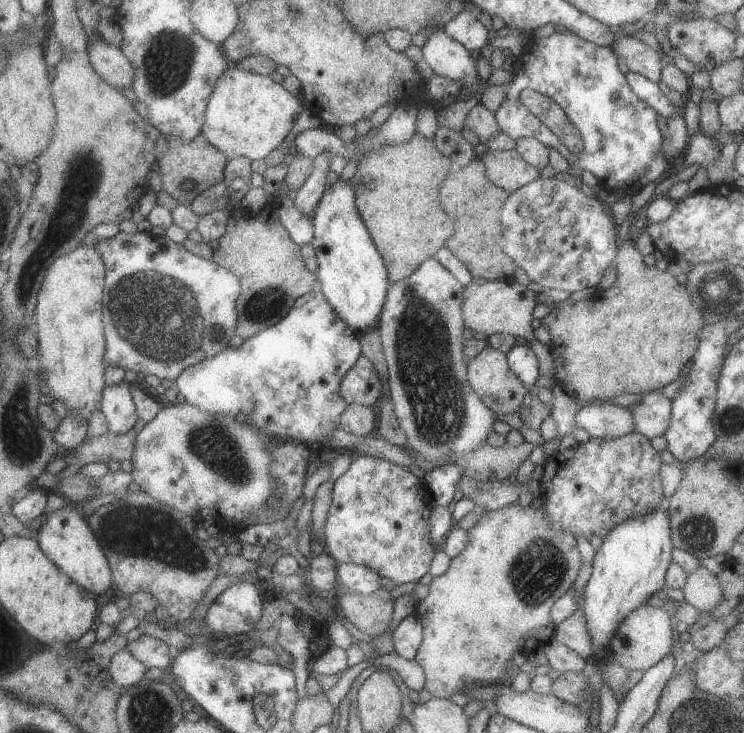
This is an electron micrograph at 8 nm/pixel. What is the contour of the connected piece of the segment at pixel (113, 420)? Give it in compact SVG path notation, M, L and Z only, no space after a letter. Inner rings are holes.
M127 381L105 388L100 403L113 436L129 432L140 418L131 394L131 383Z

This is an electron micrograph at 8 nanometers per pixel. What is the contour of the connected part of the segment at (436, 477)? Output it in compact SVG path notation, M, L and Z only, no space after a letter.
M460 465L433 467L431 471L427 471L421 479L425 482L425 487L431 492L434 506L447 506L455 492L460 478L463 474L463 468Z

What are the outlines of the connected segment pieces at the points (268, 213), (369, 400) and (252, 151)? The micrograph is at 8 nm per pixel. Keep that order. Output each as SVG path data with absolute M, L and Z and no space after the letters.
M271 203L259 214L243 208L232 208L227 232L218 241L218 249L213 252L213 259L232 270L242 282L242 292L238 300L237 335L243 341L281 322L293 310L297 300L312 292L313 284L319 278L315 271L307 268L301 247L282 225L279 204Z
M360 355L351 370L345 373L341 382L341 396L346 404L376 407L380 399L382 383L376 368L368 358Z
M236 66L227 70L217 82L202 133L213 146L225 152L229 160L239 157L252 161L266 159L291 134L297 114L305 108L300 94L291 94L283 83Z

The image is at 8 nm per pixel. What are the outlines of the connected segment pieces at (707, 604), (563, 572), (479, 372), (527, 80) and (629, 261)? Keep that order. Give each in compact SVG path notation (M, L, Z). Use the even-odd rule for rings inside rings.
M698 567L686 574L682 588L684 601L701 612L709 612L721 604L723 592L719 580L706 567Z
M515 502L481 514L467 530L467 546L450 558L444 574L431 579L427 596L415 605L423 640L414 659L423 670L423 688L433 698L447 699L455 693L469 696L476 686L495 685L502 674L513 672L511 657L515 651L526 653L549 642L554 634L549 610L559 596L572 588L581 568L575 540L569 532L551 530L547 516L531 504L523 508Z
M487 345L475 358L467 361L466 378L474 394L491 412L497 416L513 414L519 410L523 396L529 390L511 372L507 364L506 354Z
M569 31L553 32L550 36L537 39L531 37L522 46L522 51L513 57L511 71L507 92L497 106L497 110L493 112L500 132L504 132L515 140L521 137L535 138L541 144L547 145L548 149L557 150L569 165L574 166L587 176L593 174L599 182L608 184L610 188L605 188L605 190L611 190L611 193L617 195L637 192L647 184L661 178L666 171L674 170L670 160L665 160L665 156L661 154L663 138L661 138L661 132L657 126L657 112L631 92L624 74L617 66L616 54L613 53L610 46L595 46ZM524 88L545 94L565 112L569 122L577 128L583 138L581 154L573 154L567 150L561 141L543 125L543 122L539 122L537 117L521 104L518 97L519 92Z
M618 238L614 262L615 282L605 290L598 290L590 298L553 302L545 298L545 294L535 293L536 304L553 304L551 312L540 320L551 336L549 349L555 368L552 377L562 386L565 394L583 402L583 407L604 403L622 393L659 391L667 383L673 382L684 364L695 354L704 325L700 308L695 308L685 285L679 284L667 271L659 272L655 267L647 267L632 239Z

